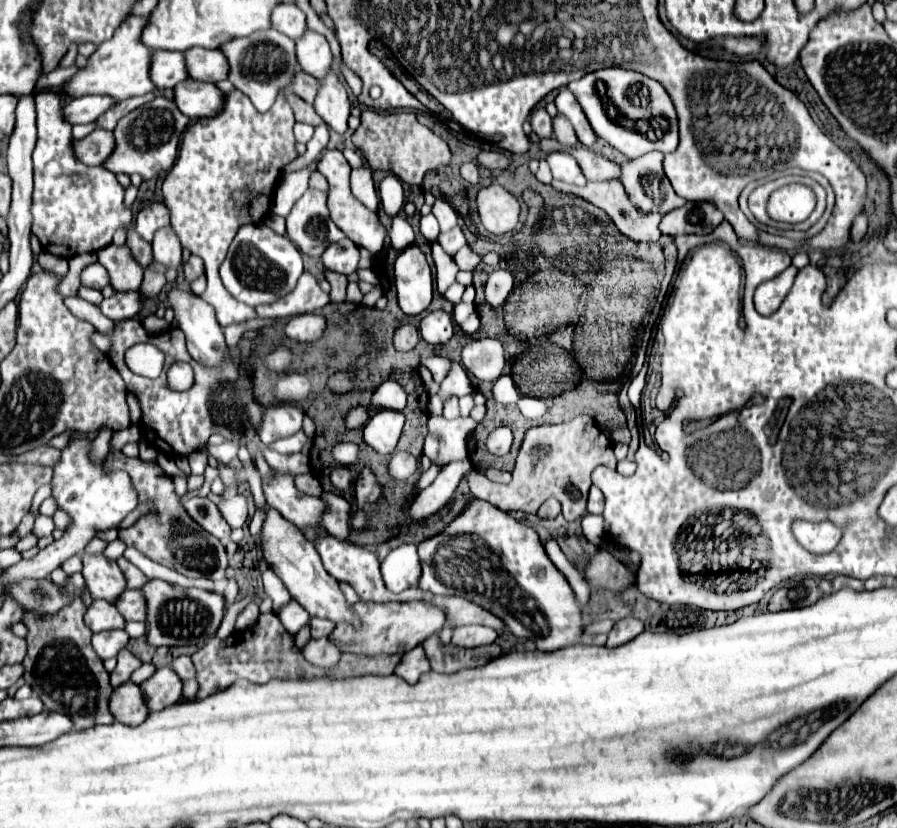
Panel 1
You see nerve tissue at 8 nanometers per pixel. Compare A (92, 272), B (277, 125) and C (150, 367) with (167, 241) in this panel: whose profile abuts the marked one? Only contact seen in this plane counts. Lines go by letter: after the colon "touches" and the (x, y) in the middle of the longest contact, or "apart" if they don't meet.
A: apart
B: touches (177, 236)
C: apart

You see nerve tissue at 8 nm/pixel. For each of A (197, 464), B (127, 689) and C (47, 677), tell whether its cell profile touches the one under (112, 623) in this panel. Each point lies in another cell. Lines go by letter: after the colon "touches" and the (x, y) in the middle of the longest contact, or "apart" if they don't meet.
A: apart
B: apart
C: touches (85, 622)

